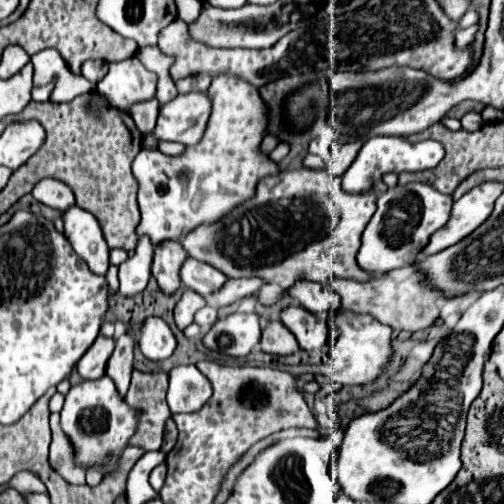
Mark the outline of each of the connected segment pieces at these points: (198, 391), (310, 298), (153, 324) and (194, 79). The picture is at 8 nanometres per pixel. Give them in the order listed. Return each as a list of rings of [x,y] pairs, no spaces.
[[[180,365],[170,371],[168,405],[172,413],[200,411],[212,397],[212,385],[196,365]]]
[[[298,281],[296,285],[292,285],[292,289],[288,289],[288,293],[304,309],[312,311],[314,315],[320,315],[320,313],[332,315],[332,313],[336,313],[340,309],[338,295],[332,291],[330,285],[312,283],[312,281]]]
[[[150,317],[140,329],[138,347],[150,361],[164,361],[176,349],[176,337],[160,317]]]
[[[188,75],[184,79],[176,81],[178,93],[190,93],[190,91],[208,91],[212,77],[210,75]]]

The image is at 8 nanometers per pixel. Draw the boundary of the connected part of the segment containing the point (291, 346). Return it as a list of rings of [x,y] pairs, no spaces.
[[[270,321],[270,325],[262,331],[260,339],[260,349],[270,355],[294,355],[300,351],[296,337],[280,323],[280,321]]]

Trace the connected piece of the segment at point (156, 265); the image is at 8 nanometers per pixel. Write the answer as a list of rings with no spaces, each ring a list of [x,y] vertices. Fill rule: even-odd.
[[[162,241],[154,251],[152,275],[164,295],[174,295],[180,289],[180,267],[186,259],[186,251],[176,241]]]

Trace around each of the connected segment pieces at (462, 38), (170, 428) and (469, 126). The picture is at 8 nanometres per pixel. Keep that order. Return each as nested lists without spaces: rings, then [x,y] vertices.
[[[475,24],[469,28],[456,32],[455,43],[458,49],[463,49],[464,47],[466,47],[466,45],[473,41],[478,28],[478,24]]]
[[[168,419],[168,423],[166,423],[166,431],[164,431],[164,453],[168,453],[168,451],[174,447],[176,437],[178,437],[176,423],[174,423],[172,419]]]
[[[468,113],[468,115],[462,117],[460,123],[462,123],[462,127],[464,127],[466,131],[478,131],[478,129],[484,125],[480,113]]]

